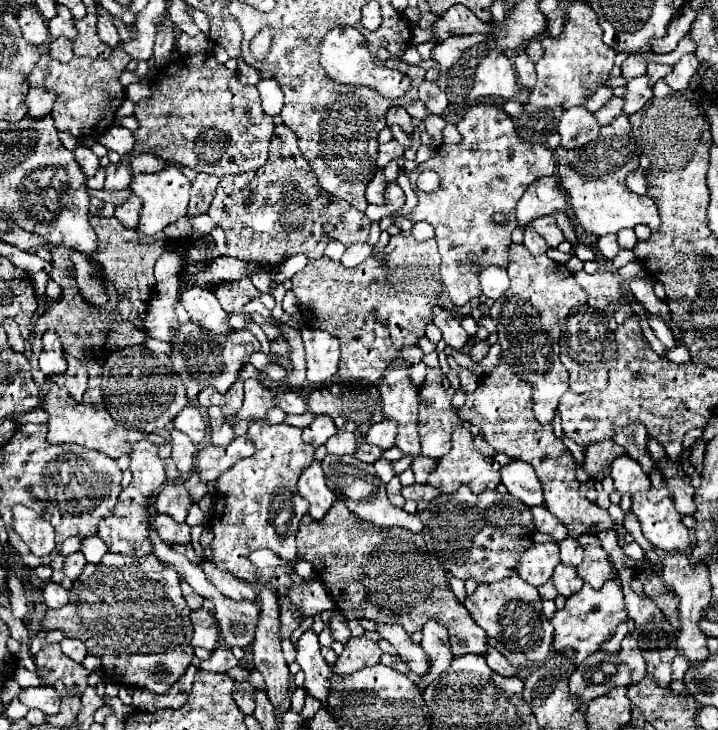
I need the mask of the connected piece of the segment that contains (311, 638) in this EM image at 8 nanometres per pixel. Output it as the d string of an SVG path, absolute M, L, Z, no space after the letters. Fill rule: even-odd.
M307 630L297 642L297 664L305 674L305 692L317 698L327 708L327 698L331 692L331 670L319 652L319 640L313 630Z

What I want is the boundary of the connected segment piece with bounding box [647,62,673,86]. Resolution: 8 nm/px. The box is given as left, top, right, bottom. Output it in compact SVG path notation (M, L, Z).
M649 62L649 70L647 70L647 76L649 76L649 84L655 86L657 80L661 80L665 74L669 74L673 68L667 66L667 64L657 64L657 62Z

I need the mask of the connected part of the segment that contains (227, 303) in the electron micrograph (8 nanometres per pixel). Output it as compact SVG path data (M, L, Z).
M249 276L241 280L221 282L215 288L215 296L229 314L239 314L241 308L259 295Z

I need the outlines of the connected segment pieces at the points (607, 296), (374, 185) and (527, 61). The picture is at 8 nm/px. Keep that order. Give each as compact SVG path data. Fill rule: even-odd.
M599 270L595 274L587 274L587 272L577 272L575 280L587 290L589 294L589 304L597 310L605 310L611 302L615 302L619 298L619 276L607 270Z
M377 170L377 174L373 176L373 180L367 186L367 202L369 204L383 204L383 190L385 190L387 182L383 178L383 170Z
M521 50L515 56L515 70L519 84L523 88L533 88L533 84L535 84L535 64L531 62L531 58L527 56L525 50Z

